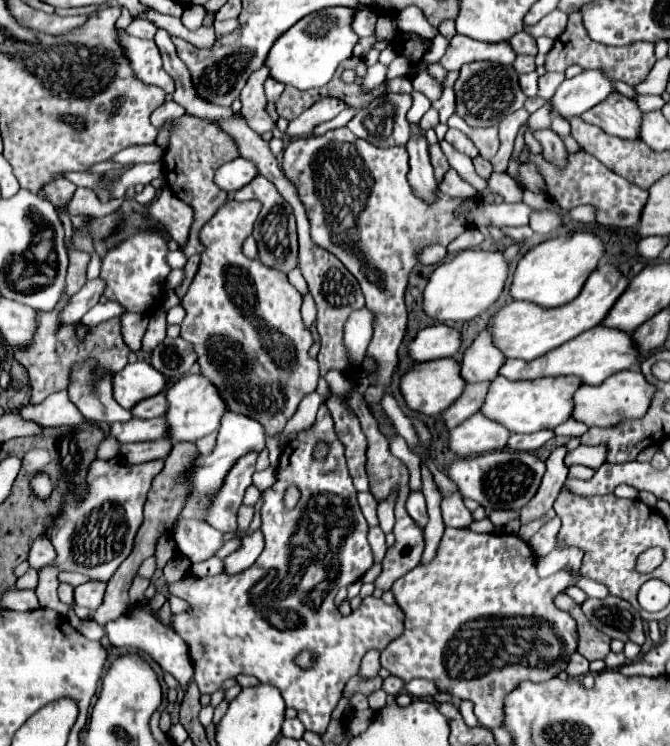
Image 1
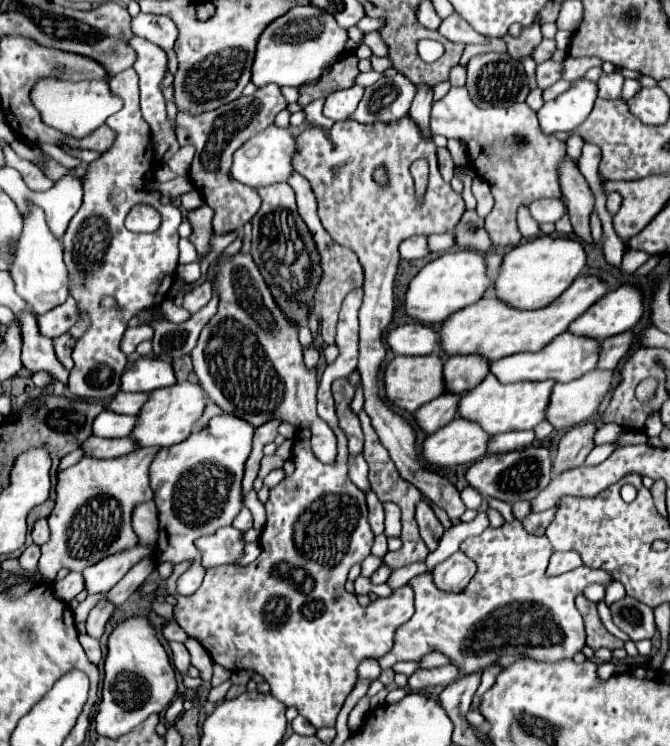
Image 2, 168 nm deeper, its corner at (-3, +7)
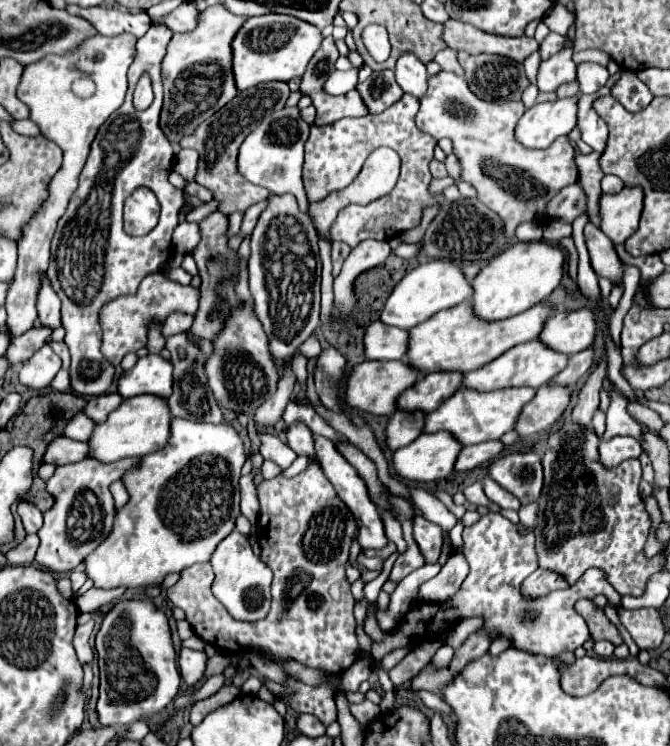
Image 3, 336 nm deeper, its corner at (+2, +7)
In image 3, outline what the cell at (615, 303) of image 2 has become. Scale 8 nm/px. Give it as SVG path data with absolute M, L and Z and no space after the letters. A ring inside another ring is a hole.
M584 307L584 309L560 311L552 315L546 321L544 331L540 333L540 341L554 351L572 355L592 347L596 333L598 333L596 311Z

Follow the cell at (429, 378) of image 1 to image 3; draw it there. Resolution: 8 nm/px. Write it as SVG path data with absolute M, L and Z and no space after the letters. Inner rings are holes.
M364 361L354 367L354 373L348 377L348 393L346 405L354 409L362 409L374 415L392 415L398 411L396 399L404 389L410 389L418 381L416 369L408 369L406 361Z

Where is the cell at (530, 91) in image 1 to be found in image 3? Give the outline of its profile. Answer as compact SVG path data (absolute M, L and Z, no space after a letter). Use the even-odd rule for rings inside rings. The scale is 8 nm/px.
M566 37L564 49L540 63L538 69L538 89L540 91L556 91L558 85L576 79L576 65L572 65L572 39Z

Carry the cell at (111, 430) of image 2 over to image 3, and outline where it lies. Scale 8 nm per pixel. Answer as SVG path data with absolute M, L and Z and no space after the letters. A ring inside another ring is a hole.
M78 413L64 429L64 437L76 439L76 441L88 441L88 437L92 437L92 429L96 427L96 423L90 417L84 417L84 413Z

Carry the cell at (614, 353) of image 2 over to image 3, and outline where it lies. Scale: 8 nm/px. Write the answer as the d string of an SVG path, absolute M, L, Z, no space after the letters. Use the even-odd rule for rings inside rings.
M594 349L580 351L580 353L570 357L568 367L562 373L558 373L552 383L558 383L558 385L576 385L576 381L580 381L588 373L588 369L592 365L594 365Z

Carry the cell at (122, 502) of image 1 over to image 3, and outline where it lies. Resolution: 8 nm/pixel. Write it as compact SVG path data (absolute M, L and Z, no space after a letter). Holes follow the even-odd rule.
M140 457L120 459L114 463L84 459L56 469L56 473L46 481L46 489L54 497L54 505L44 513L44 525L38 531L40 547L36 553L36 563L40 567L54 573L70 573L108 537L108 533L112 533L116 509L108 487L110 483L120 481L128 469L138 467L138 463Z

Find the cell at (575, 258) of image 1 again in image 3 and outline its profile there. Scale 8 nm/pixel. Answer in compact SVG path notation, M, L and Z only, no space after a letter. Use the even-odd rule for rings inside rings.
M546 241L514 243L500 255L496 255L472 281L474 287L474 313L486 321L500 321L524 313L532 305L538 305L560 285L566 273L566 255L558 245Z

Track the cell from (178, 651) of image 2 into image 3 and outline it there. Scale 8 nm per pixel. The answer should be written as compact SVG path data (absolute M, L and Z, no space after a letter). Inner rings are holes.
M180 649L178 655L178 665L180 665L180 675L186 685L196 685L206 669L206 655L204 651L194 651L194 649Z

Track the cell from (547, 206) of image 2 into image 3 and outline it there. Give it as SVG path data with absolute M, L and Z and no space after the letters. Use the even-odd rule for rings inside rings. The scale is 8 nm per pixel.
M574 183L564 187L556 197L552 197L552 201L548 201L546 215L552 221L572 223L584 211L586 211L586 193L578 183Z

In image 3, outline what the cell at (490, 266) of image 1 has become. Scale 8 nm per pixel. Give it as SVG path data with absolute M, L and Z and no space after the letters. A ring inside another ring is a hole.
M428 261L418 265L416 269L412 269L392 291L392 295L388 297L384 311L380 315L380 321L384 321L386 325L394 325L400 329L412 329L418 323L424 323L428 317L432 317L434 313L442 311L442 309L450 309L456 307L464 301L472 299L472 285L466 281L462 269L450 261Z

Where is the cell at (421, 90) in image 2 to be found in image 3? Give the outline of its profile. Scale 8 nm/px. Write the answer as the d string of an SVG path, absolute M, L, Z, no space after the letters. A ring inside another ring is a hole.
M404 53L396 63L396 81L406 91L412 93L416 99L424 97L424 89L428 89L428 73L426 65L422 65L412 53Z

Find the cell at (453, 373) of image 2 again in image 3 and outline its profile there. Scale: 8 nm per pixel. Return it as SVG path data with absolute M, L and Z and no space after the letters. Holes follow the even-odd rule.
M428 373L428 377L422 377L414 387L402 393L398 407L430 413L462 387L462 379L462 373Z

